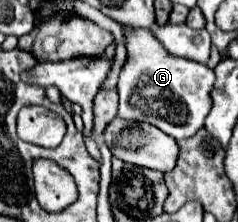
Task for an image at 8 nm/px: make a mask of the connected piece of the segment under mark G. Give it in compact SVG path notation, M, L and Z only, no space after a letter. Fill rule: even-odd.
M121 25L123 41L127 49L127 61L121 69L117 93L119 93L119 117L131 121L145 121L157 125L171 137L193 137L211 111L211 89L215 73L203 63L169 53L151 29L135 29Z

